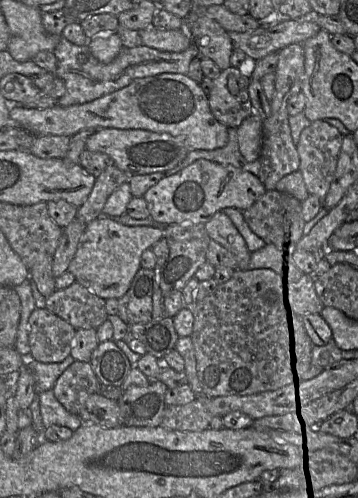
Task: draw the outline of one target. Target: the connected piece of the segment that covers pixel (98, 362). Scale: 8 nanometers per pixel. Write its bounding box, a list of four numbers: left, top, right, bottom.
[89,342,131,387]

